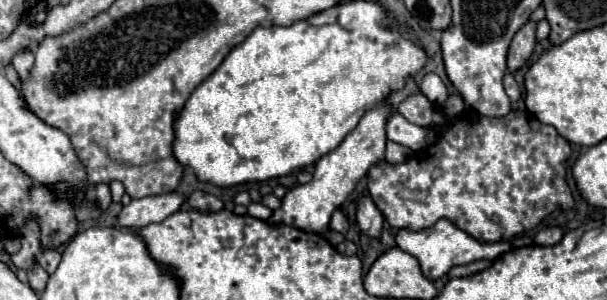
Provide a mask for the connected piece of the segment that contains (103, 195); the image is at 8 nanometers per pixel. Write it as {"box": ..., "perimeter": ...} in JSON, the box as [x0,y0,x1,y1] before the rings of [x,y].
{"box":[95,184,111,210],"perimeter":[[[99,184],[97,186],[95,204],[99,206],[99,210],[107,210],[107,206],[111,204],[111,194],[109,194],[109,186],[107,184]]]}

